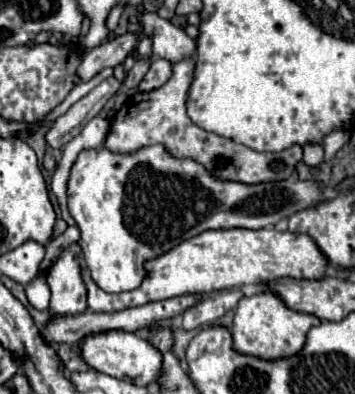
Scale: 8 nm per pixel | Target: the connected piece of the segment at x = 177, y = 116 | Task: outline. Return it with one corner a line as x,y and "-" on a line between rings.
184,59
174,65
172,77
160,87
150,93
136,93
128,97
116,115
110,121
110,131
102,143
112,153
136,153
148,145
164,145
166,153
178,159
194,159
200,161
208,173
228,181
240,181
246,185
258,185
268,181
286,181
290,179
292,171
296,171
298,161
302,159
302,147
294,145
280,153
258,153
246,145
240,145
232,139
224,139
216,133
208,133
196,127
186,115
186,95
194,75
194,59

